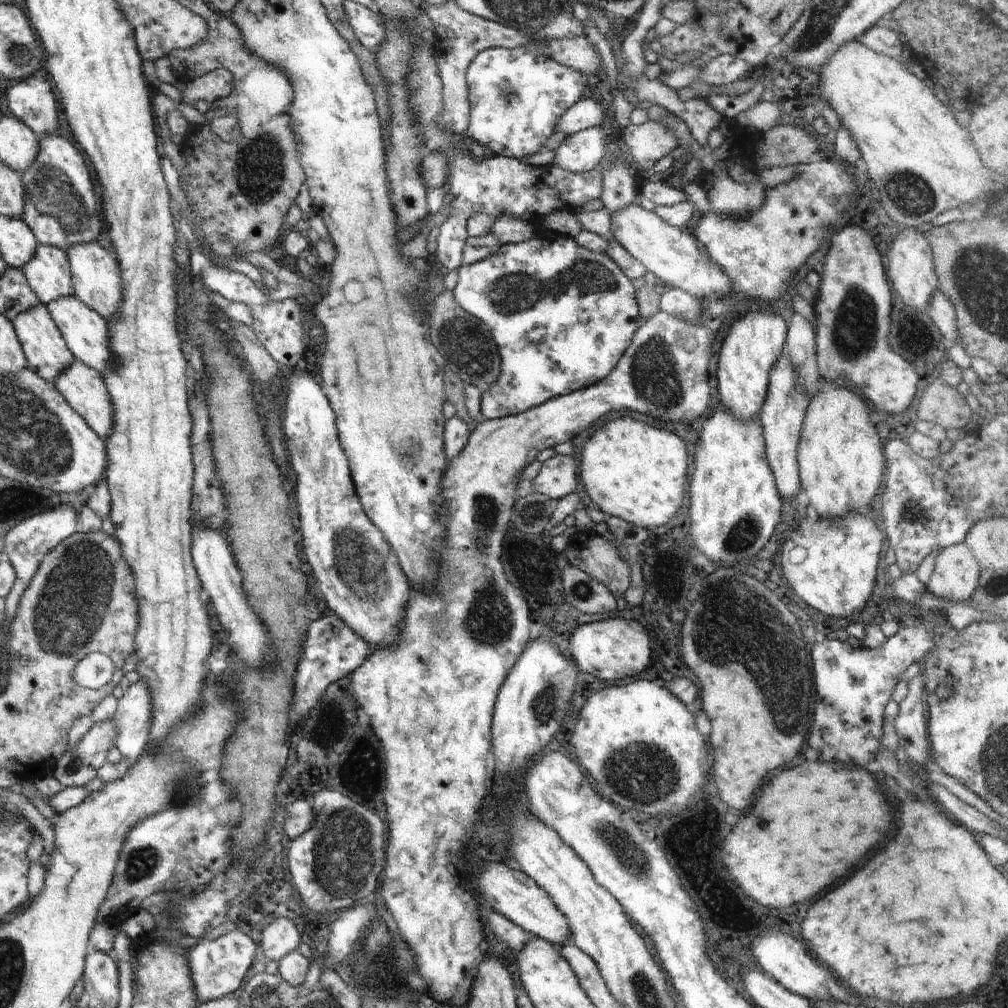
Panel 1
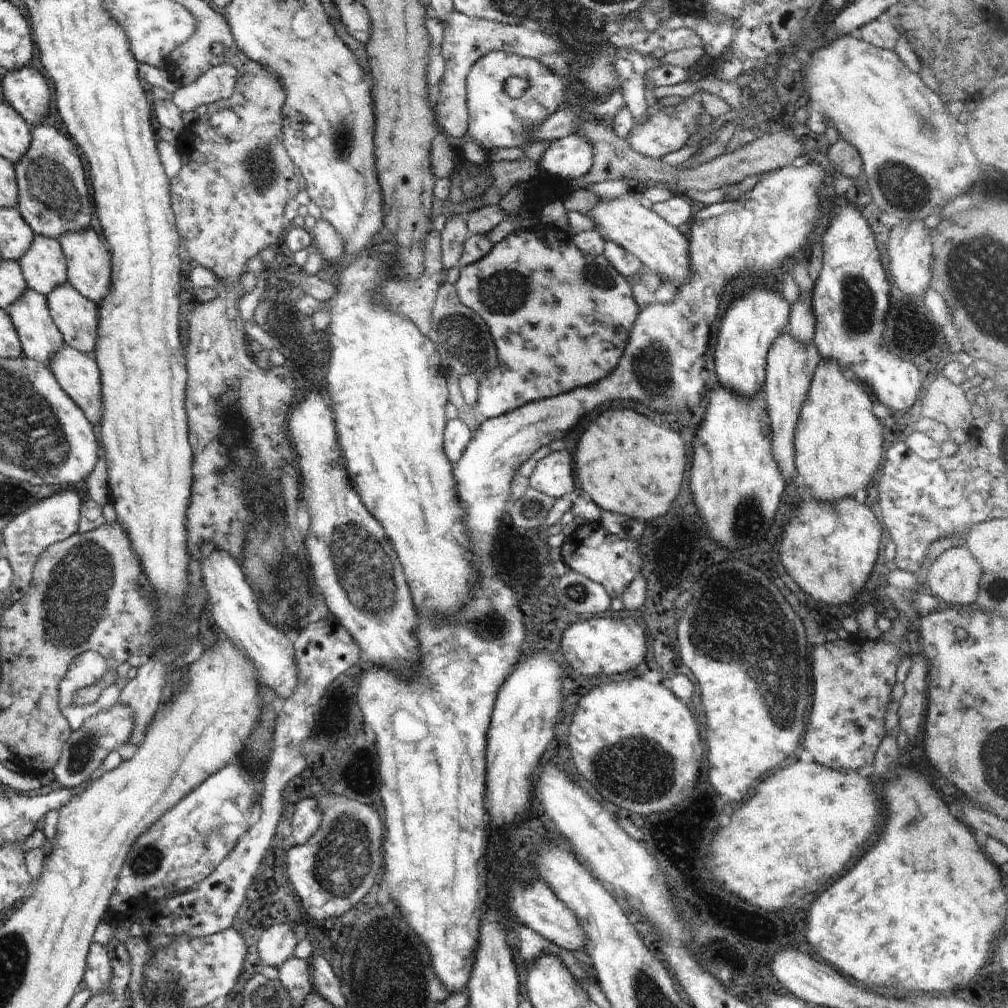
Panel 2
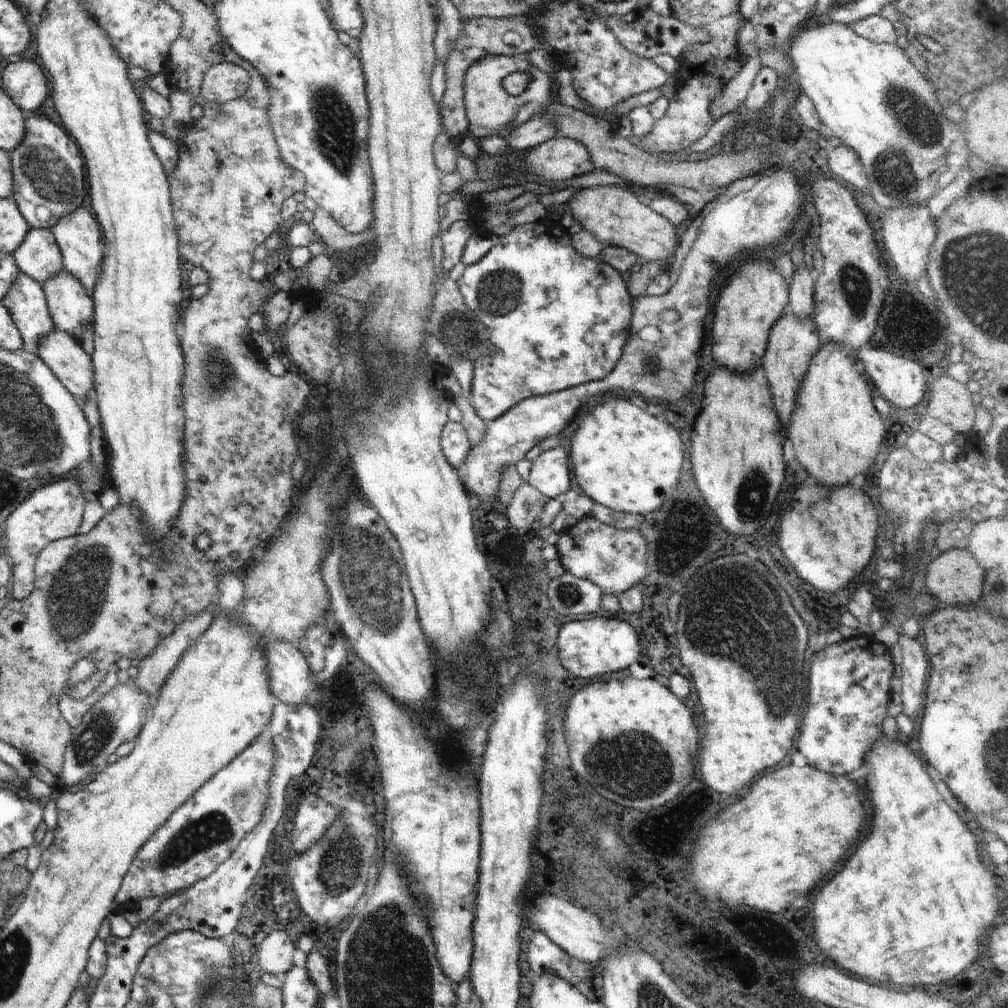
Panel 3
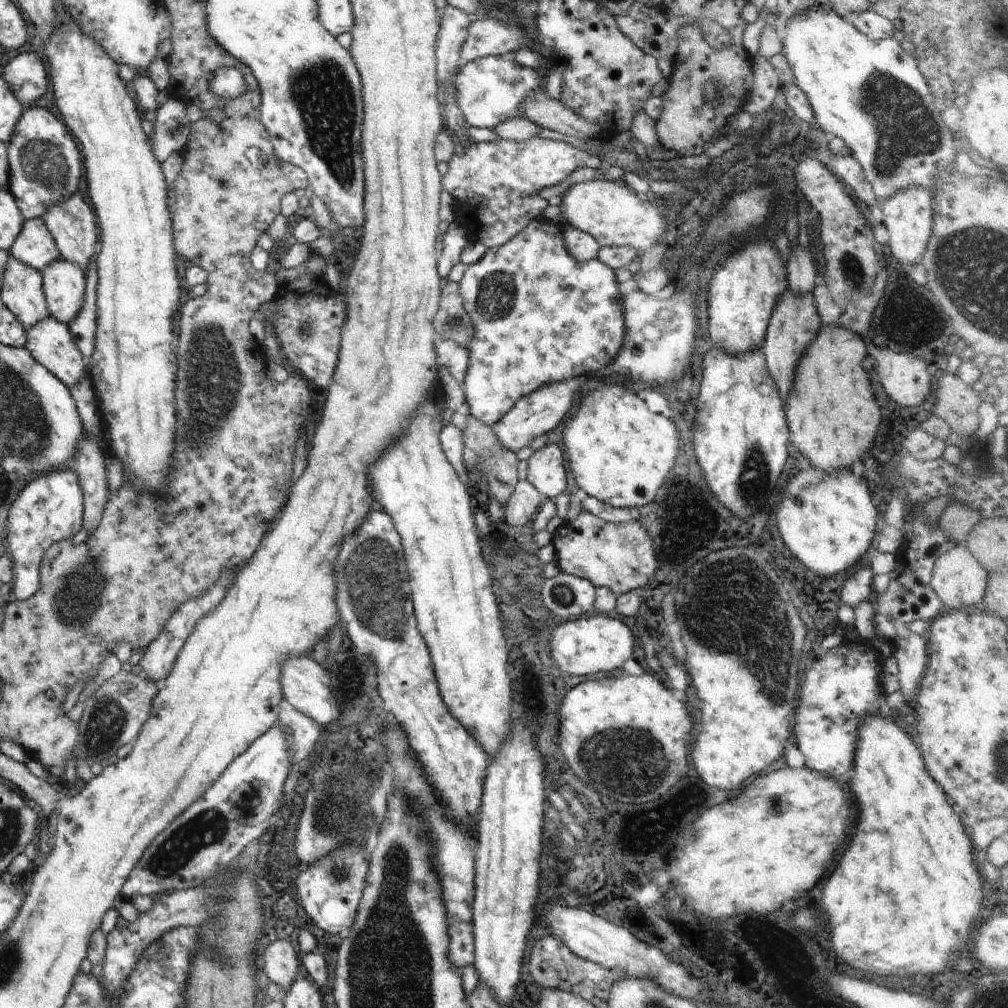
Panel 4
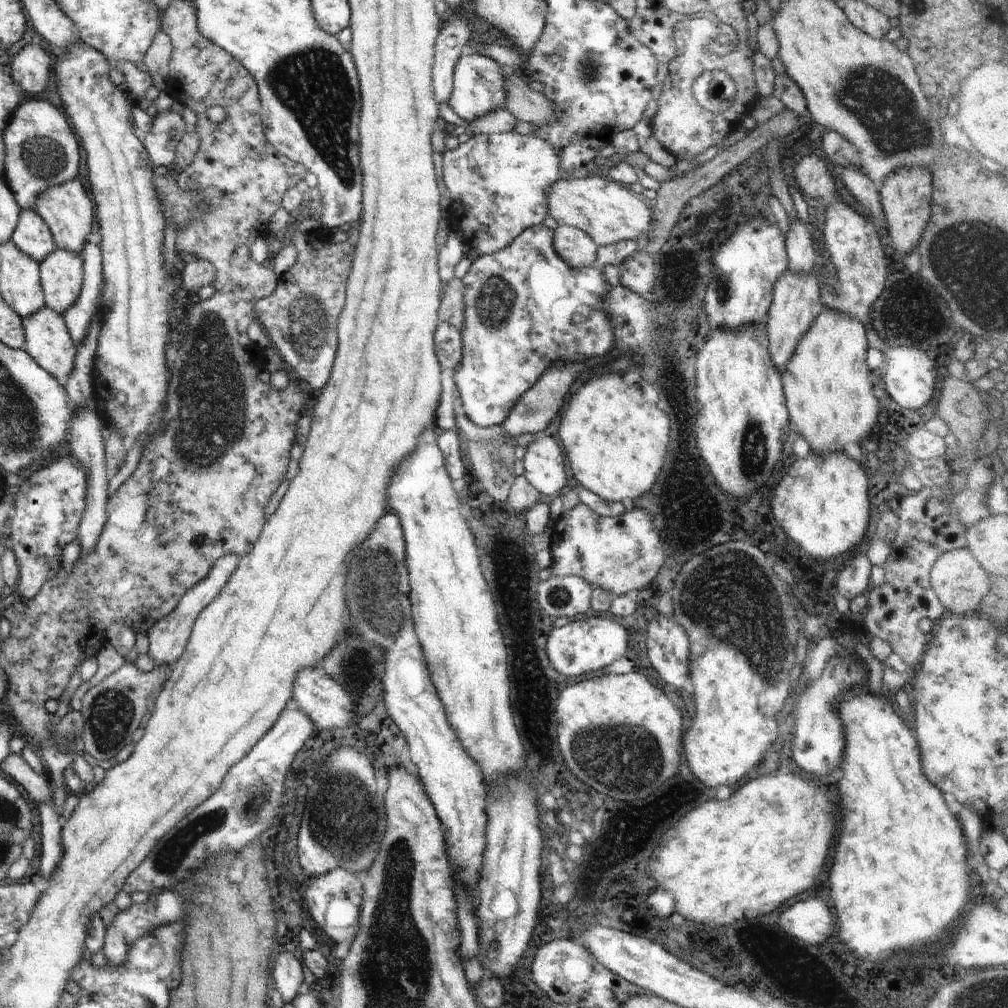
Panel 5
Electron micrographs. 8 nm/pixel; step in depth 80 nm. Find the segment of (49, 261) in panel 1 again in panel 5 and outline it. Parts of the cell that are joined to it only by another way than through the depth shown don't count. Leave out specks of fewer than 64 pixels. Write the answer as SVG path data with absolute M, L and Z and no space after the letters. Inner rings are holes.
M34 209L21 210L11 240L20 252L25 252L38 264L57 248L48 225Z

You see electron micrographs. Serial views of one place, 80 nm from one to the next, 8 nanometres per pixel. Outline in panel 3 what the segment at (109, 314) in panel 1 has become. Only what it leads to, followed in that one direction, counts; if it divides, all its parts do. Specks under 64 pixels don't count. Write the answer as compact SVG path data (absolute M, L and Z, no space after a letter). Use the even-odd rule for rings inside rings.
M82 206L58 219L49 229L59 246L64 269L74 275L88 292L92 292L93 286L97 284L98 275L101 273L101 262L105 251L95 216Z

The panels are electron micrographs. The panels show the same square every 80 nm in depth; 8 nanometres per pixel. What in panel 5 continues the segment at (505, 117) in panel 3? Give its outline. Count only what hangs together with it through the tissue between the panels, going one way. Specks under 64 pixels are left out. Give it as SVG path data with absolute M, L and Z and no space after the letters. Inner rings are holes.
M466 51L454 68L453 91L448 100L450 108L466 122L474 122L490 112L506 109L506 70L502 64L481 52Z

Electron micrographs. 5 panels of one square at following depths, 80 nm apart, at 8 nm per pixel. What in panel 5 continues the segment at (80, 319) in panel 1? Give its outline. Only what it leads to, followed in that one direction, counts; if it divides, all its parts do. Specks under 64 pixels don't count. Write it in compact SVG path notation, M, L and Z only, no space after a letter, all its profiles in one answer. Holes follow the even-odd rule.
M54 249L39 264L46 306L58 314L76 302L82 288L82 258L72 251Z

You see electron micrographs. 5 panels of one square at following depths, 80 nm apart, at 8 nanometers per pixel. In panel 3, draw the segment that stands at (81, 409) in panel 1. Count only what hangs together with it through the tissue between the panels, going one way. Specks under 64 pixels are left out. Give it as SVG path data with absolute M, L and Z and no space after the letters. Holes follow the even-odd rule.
M55 326L49 335L41 338L36 353L76 400L93 392L90 355L73 336Z

